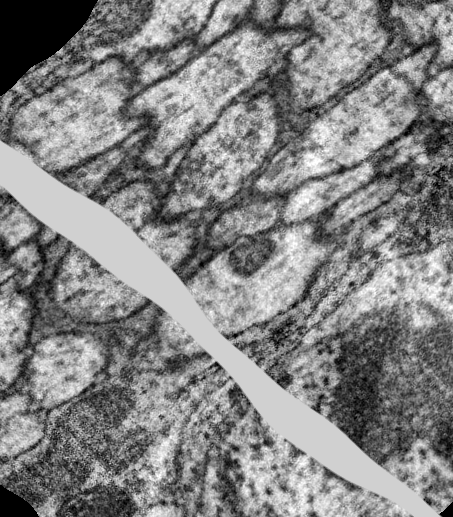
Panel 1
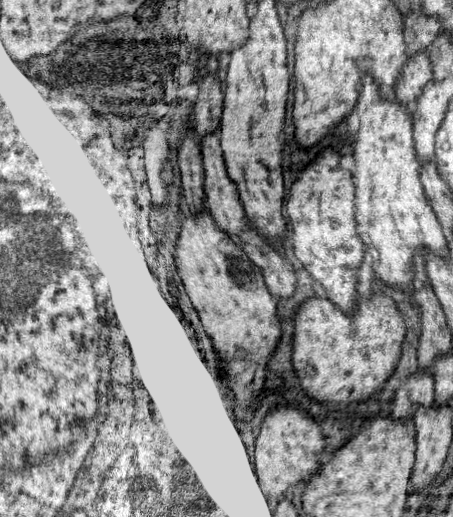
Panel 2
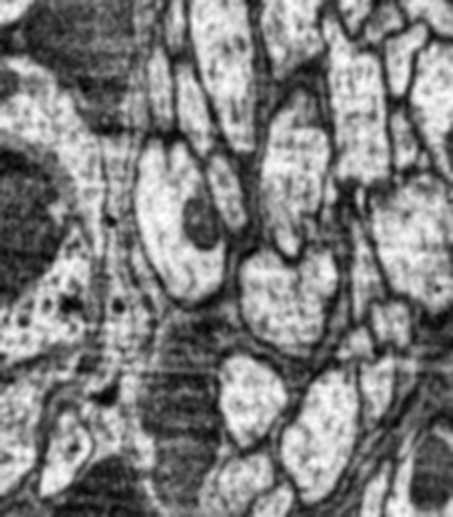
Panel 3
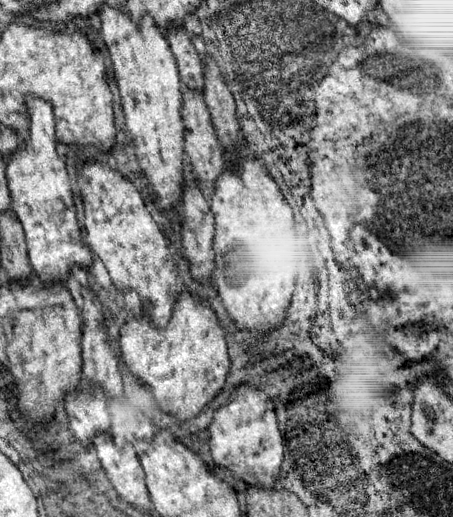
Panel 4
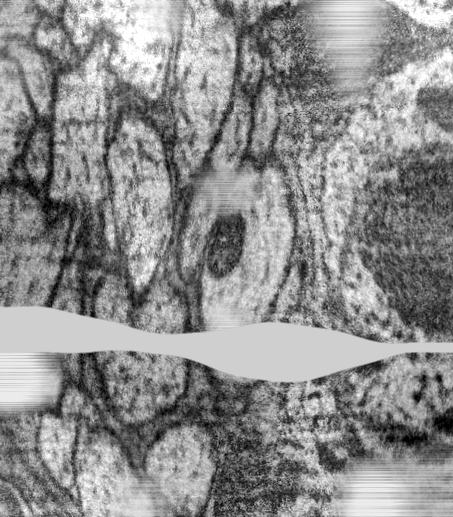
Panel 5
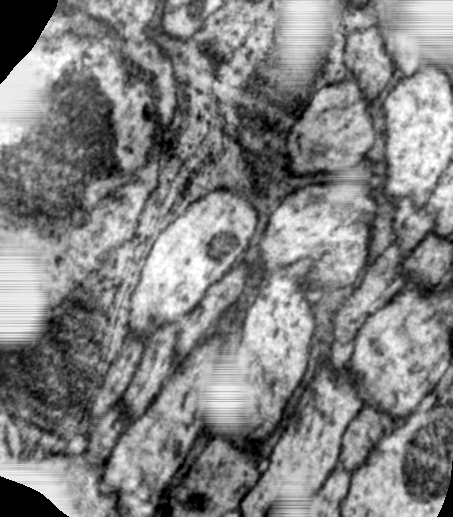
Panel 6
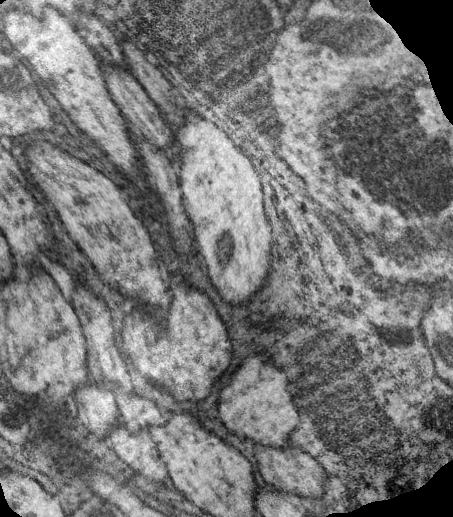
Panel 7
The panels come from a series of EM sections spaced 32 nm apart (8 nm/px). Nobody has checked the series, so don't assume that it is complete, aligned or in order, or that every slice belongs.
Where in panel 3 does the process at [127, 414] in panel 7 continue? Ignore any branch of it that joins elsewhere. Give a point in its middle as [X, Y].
[358, 343]

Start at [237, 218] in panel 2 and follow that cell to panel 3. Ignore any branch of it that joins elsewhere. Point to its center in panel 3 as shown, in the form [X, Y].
[193, 118]

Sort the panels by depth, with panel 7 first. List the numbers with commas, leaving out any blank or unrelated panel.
7, 6, 4, 3, 5, 1, 2

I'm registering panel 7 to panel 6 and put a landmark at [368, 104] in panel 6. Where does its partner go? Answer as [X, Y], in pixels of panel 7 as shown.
[257, 449]

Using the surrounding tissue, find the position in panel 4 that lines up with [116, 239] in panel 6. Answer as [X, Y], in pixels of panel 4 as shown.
[321, 183]

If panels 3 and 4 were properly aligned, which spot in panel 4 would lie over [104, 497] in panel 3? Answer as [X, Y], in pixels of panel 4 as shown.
[421, 488]

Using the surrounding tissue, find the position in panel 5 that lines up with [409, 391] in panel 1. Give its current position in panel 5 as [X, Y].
[436, 238]

